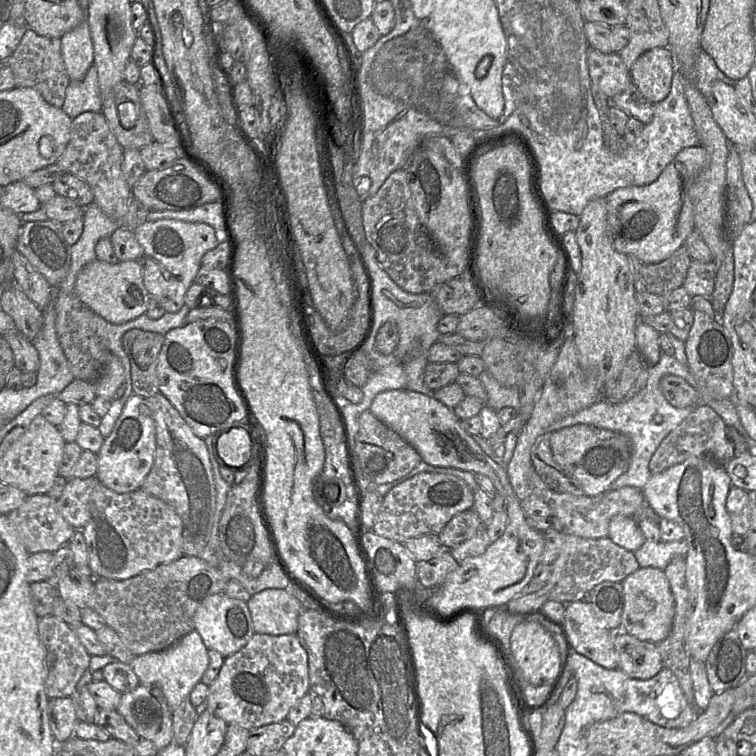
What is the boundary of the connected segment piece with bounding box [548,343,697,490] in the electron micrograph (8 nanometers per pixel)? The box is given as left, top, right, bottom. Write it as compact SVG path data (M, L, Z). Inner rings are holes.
M672 343L675 349L674 356L669 356L666 353L662 352L660 349L660 359L658 363L656 363L653 367L649 367L648 370L648 379L646 386L633 398L631 398L628 401L620 402L620 403L611 403L607 400L601 399L595 404L573 414L569 415L560 421L555 422L553 425L551 425L548 428L548 433L551 433L553 431L572 427L576 425L591 425L602 429L607 429L615 432L622 433L626 436L628 436L633 444L633 453L631 457L631 461L629 464L628 469L620 476L618 477L611 485L610 490L619 489L622 487L634 487L638 489L643 489L647 481L650 477L650 470L649 470L649 463L650 460L656 451L656 449L659 447L661 442L664 440L664 438L673 431L684 419L687 418L687 416L691 413L692 408L676 408L672 406L663 396L661 390L660 390L660 380L665 375L674 375L681 377L688 381L692 386L694 386L697 389L697 382L694 376L691 374L691 372L688 369L688 366L686 364L680 363L678 359L677 354L677 347L674 343Z

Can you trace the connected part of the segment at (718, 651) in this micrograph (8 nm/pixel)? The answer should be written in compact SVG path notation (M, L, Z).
M735 628L715 643L705 662L707 678L714 694L737 686L748 676L748 652Z

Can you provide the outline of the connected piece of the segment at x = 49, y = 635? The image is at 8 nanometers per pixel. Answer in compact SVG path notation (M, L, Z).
M54 615L38 619L38 634L47 652L48 674L45 680L45 692L48 698L70 697L76 691L79 680L88 669L91 655L71 627Z

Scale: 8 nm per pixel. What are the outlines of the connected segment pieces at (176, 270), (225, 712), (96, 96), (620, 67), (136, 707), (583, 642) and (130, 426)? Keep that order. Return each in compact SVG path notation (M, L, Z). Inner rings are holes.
M180 220L146 221L134 230L142 247L143 281L146 290L155 297L166 310L176 313L185 305L185 295L201 267L205 253L218 245L216 231L205 223Z
M254 633L238 652L225 658L214 682L209 685L204 709L224 720L251 730L278 723L287 718L290 709L310 691L308 655L296 634L269 635Z
M92 65L83 79L71 81L61 109L74 119L84 112L101 112L103 96L99 89L97 69Z
M589 47L587 63L592 85L597 85L609 99L633 84L630 70L618 53L606 54Z
M139 684L131 692L123 693L117 711L127 723L145 740L151 741L161 751L173 741L172 713L161 689L158 686Z
M581 600L566 604L563 621L557 622L567 646L606 669L618 669L618 657L613 645L614 632L602 623L586 602Z
M131 395L117 419L111 433L104 439L97 453L97 479L110 490L119 494L138 490L153 463L156 450L156 431L153 419L146 407L145 399Z

